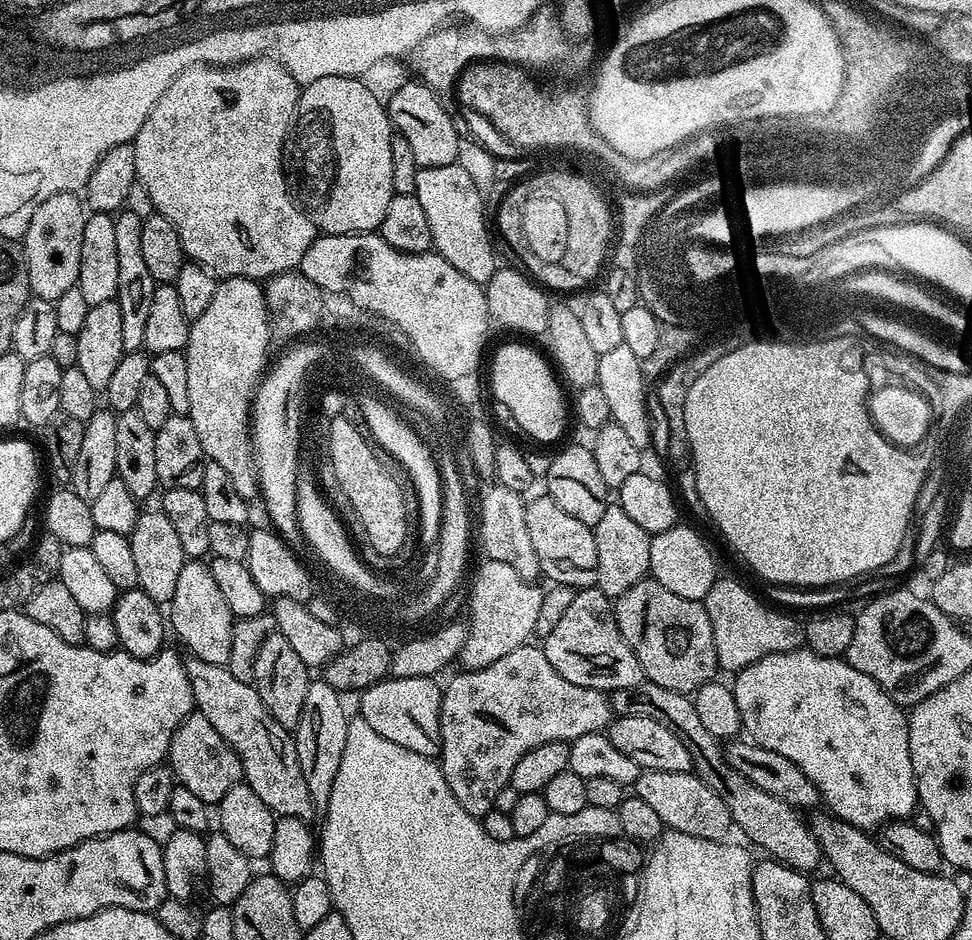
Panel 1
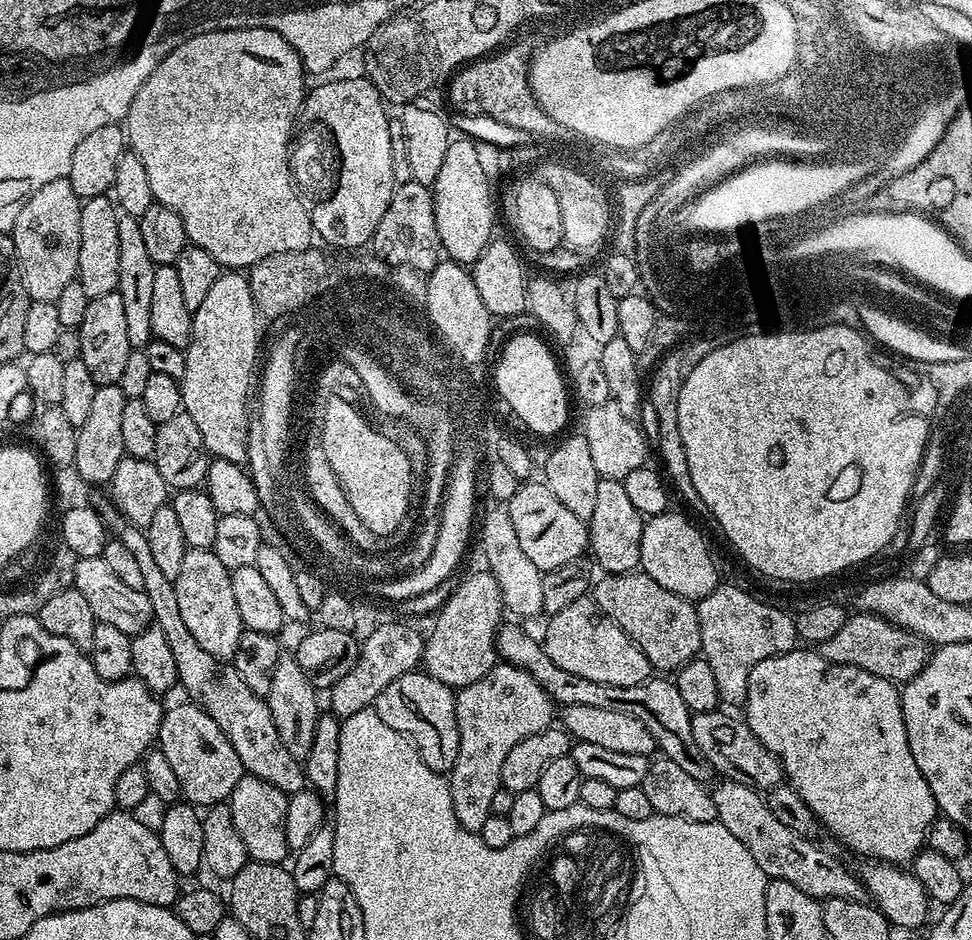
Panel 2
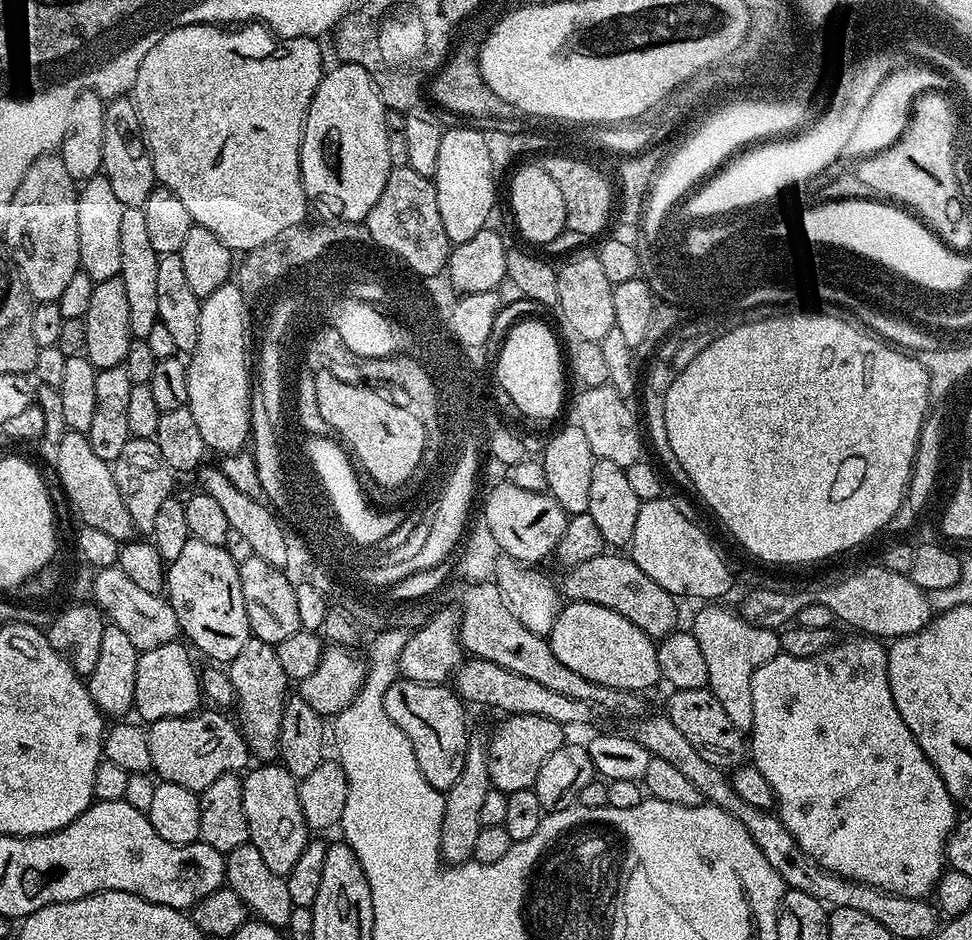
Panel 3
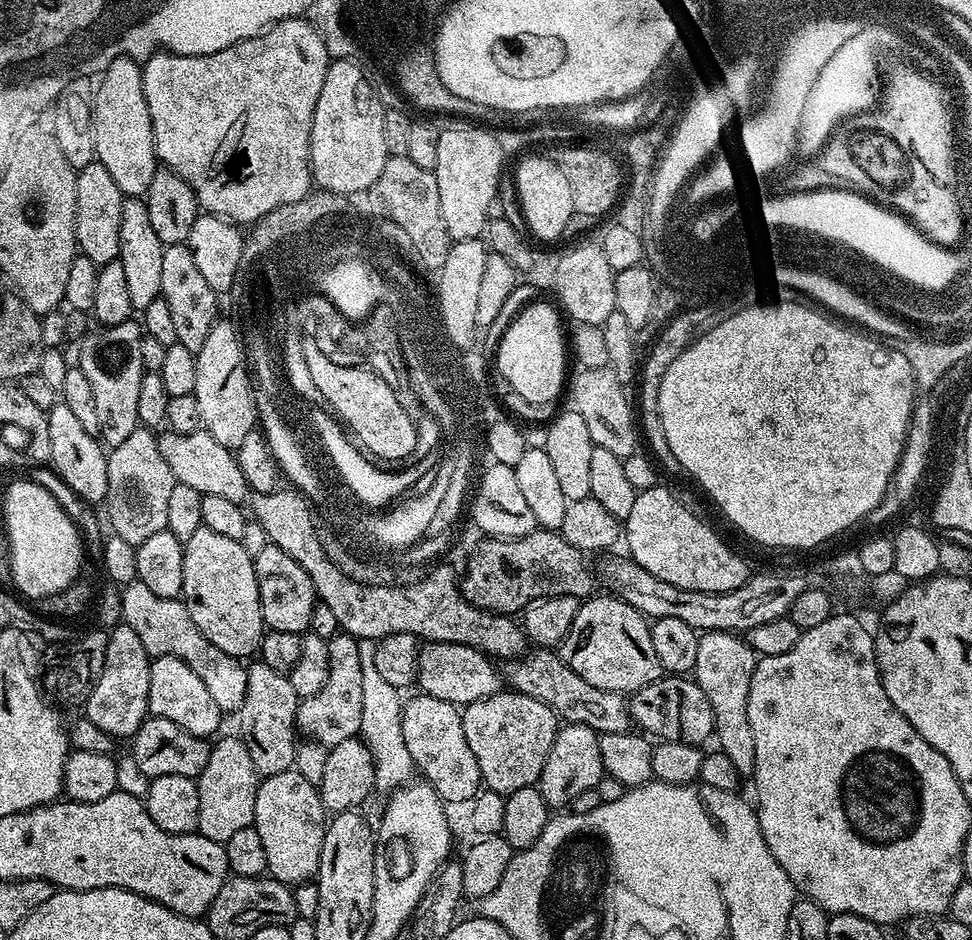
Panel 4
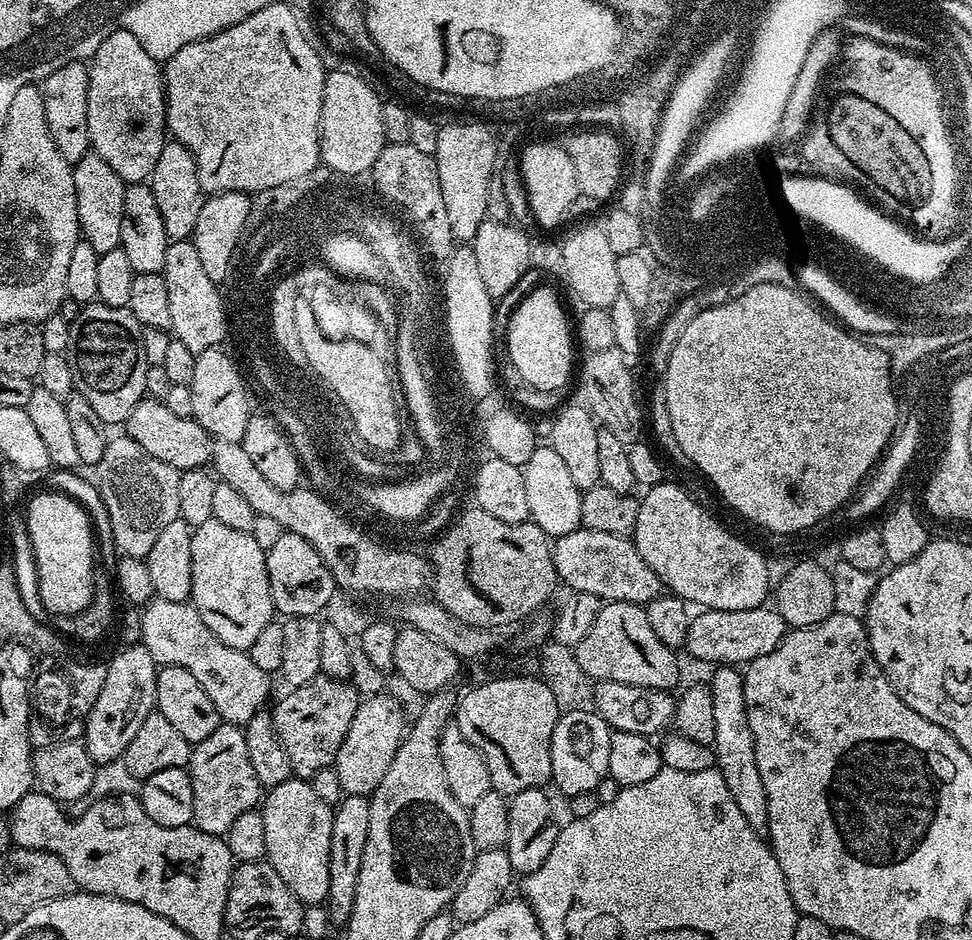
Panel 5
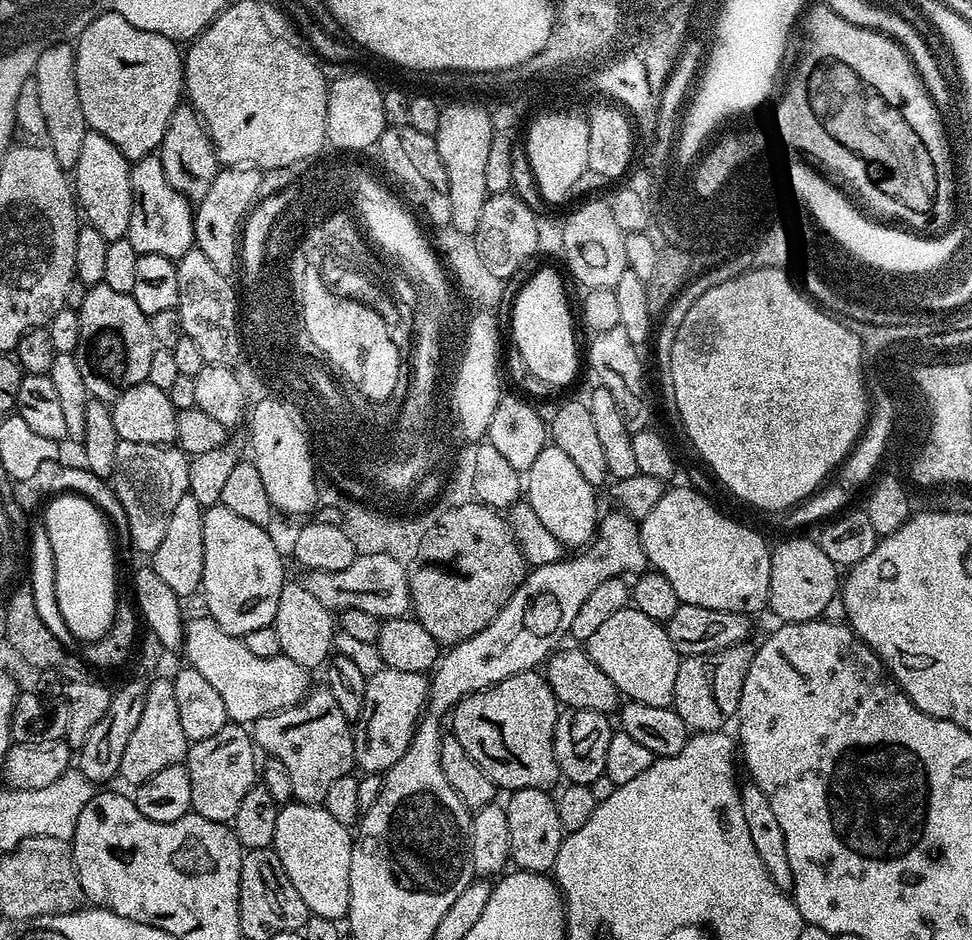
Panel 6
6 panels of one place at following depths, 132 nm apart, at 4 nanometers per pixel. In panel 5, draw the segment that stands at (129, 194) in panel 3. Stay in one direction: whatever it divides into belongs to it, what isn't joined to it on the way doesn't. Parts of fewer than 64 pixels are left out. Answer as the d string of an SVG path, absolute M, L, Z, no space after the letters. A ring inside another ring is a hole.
M118 29L112 32L98 46L90 59L88 69L88 101L86 102L86 126L90 130L90 148L97 152L106 163L122 178L125 185L138 184L147 181L154 170L154 162L158 162L158 154L162 154L162 146L166 142L166 121L164 119L164 74L161 61L150 54L146 54L146 46L142 46L139 36L130 34L126 30Z

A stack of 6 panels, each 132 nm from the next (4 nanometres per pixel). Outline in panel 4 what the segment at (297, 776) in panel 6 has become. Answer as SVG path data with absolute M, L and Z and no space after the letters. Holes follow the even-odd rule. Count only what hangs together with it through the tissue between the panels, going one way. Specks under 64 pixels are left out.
M337 634L328 641L328 673L318 694L301 699L296 711L296 727L301 737L317 740L328 748L353 739L362 726L362 662L358 658L358 640Z

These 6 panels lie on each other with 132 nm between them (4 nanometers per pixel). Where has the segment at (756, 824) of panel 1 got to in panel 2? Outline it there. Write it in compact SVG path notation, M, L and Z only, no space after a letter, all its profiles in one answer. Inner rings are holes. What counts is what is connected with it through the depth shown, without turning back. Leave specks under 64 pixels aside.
M501 623L496 632L496 651L499 659L505 664L513 664L526 670L546 690L557 705L563 706L598 706L601 710L622 710L622 714L634 714L646 730L656 739L656 747L663 759L682 766L690 778L708 782L714 776L714 769L708 759L698 750L698 742L694 742L692 726L693 712L682 702L682 694L678 694L678 686L671 679L649 678L638 686L610 686L602 682L590 682L590 678L581 678L579 674L570 674L570 670L562 670L562 666L554 666L550 662L550 654L546 654L543 643L536 640L524 628L516 624Z

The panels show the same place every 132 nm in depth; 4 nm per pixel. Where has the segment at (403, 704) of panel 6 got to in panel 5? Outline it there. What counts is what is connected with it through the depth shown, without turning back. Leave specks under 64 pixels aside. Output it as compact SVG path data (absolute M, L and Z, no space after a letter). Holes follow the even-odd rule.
M376 693L361 699L354 722L350 722L350 730L346 730L346 738L338 750L334 765L345 794L371 797L378 782L382 782L382 777L386 775L386 770L390 770L390 762L394 762L394 754L404 739L406 720L404 724L404 712L399 702L389 694Z

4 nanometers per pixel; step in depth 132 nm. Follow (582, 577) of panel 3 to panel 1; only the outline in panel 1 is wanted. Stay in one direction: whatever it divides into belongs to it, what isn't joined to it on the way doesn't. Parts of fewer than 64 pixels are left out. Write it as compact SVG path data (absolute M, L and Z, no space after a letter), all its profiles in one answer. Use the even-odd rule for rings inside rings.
M645 578L639 580L626 594L615 597L614 611L616 625L622 638L630 646L630 650L638 658L640 668L644 672L644 680L657 684L666 690L694 694L717 675L716 651L714 650L714 630L710 626L710 614L706 614L703 603L699 600L682 598L666 590L662 582Z

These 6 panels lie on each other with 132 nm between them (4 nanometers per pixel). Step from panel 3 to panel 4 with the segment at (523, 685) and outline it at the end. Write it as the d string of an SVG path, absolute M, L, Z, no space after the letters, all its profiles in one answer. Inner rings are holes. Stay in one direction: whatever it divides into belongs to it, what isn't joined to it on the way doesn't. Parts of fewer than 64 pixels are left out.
M428 642L420 649L416 684L423 695L442 698L457 706L473 704L501 691L502 672L492 664L495 663L477 648L450 642Z

